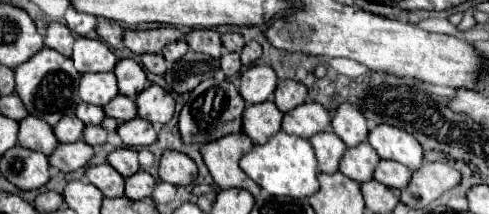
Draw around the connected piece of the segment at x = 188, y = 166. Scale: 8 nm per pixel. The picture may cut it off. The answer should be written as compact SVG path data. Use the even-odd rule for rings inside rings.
M164 152L160 158L160 170L158 170L162 182L170 182L174 186L188 186L198 178L196 162L182 152Z

